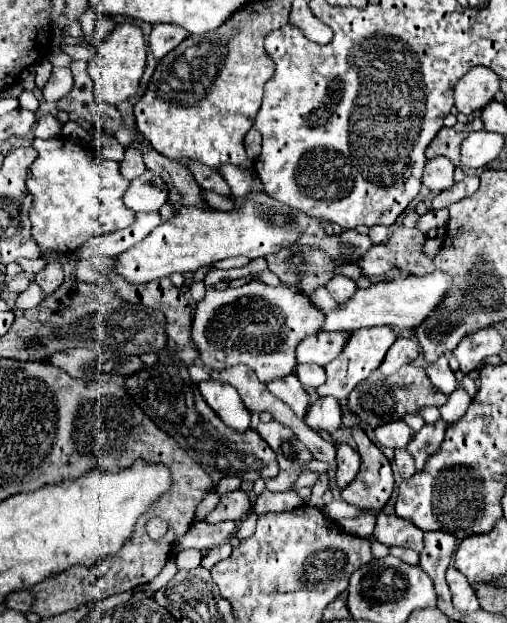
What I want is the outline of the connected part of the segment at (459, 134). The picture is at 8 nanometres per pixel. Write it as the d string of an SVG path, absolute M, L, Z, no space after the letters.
M474 119L468 123L456 123L454 127L440 129L440 135L436 135L436 139L432 139L432 143L428 145L426 157L444 155L454 165L458 165L460 163L460 145L476 129L480 129L480 119Z

